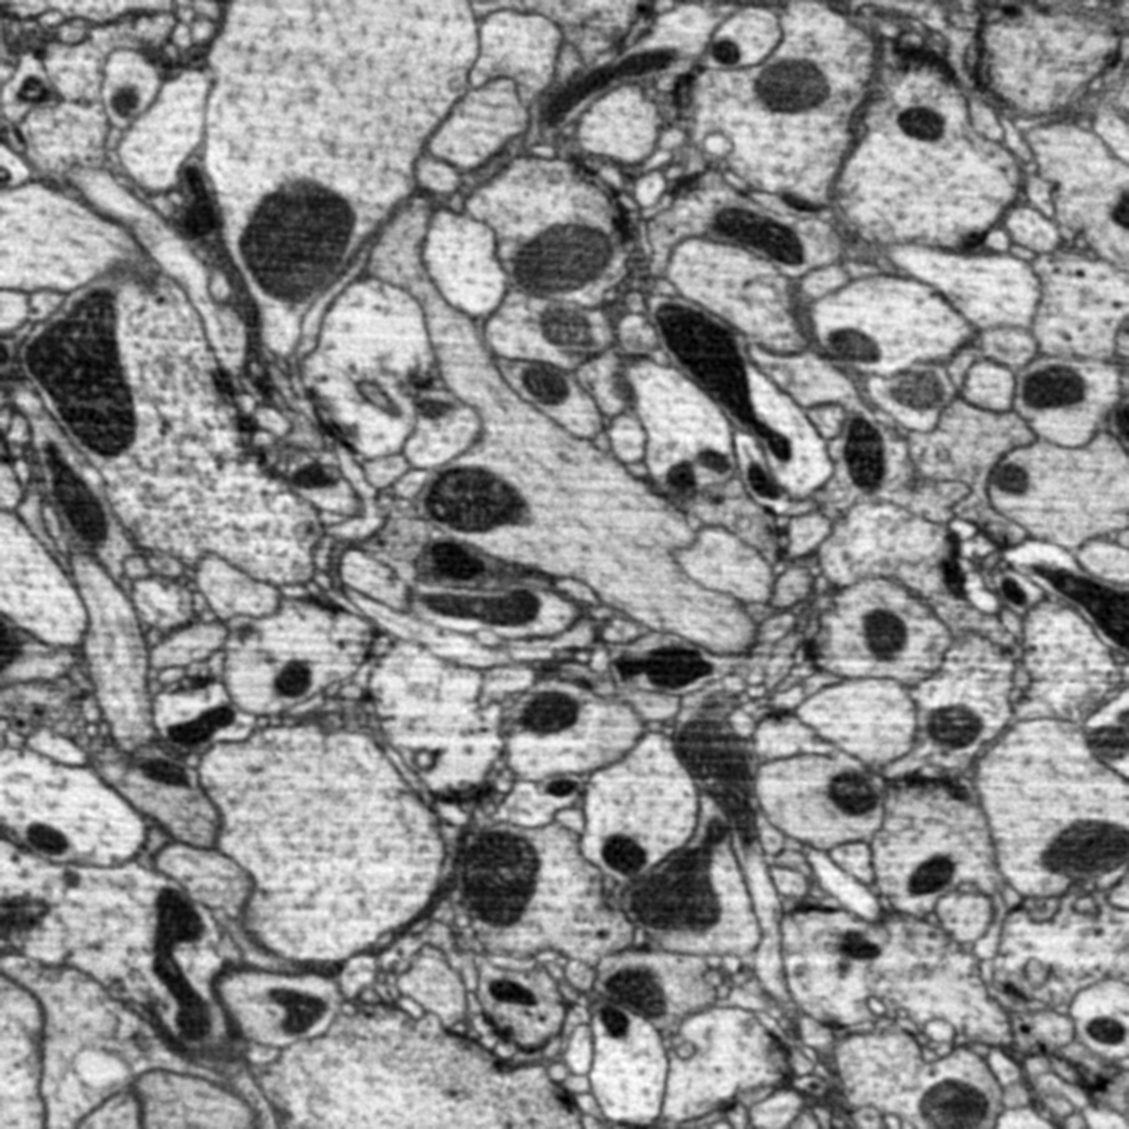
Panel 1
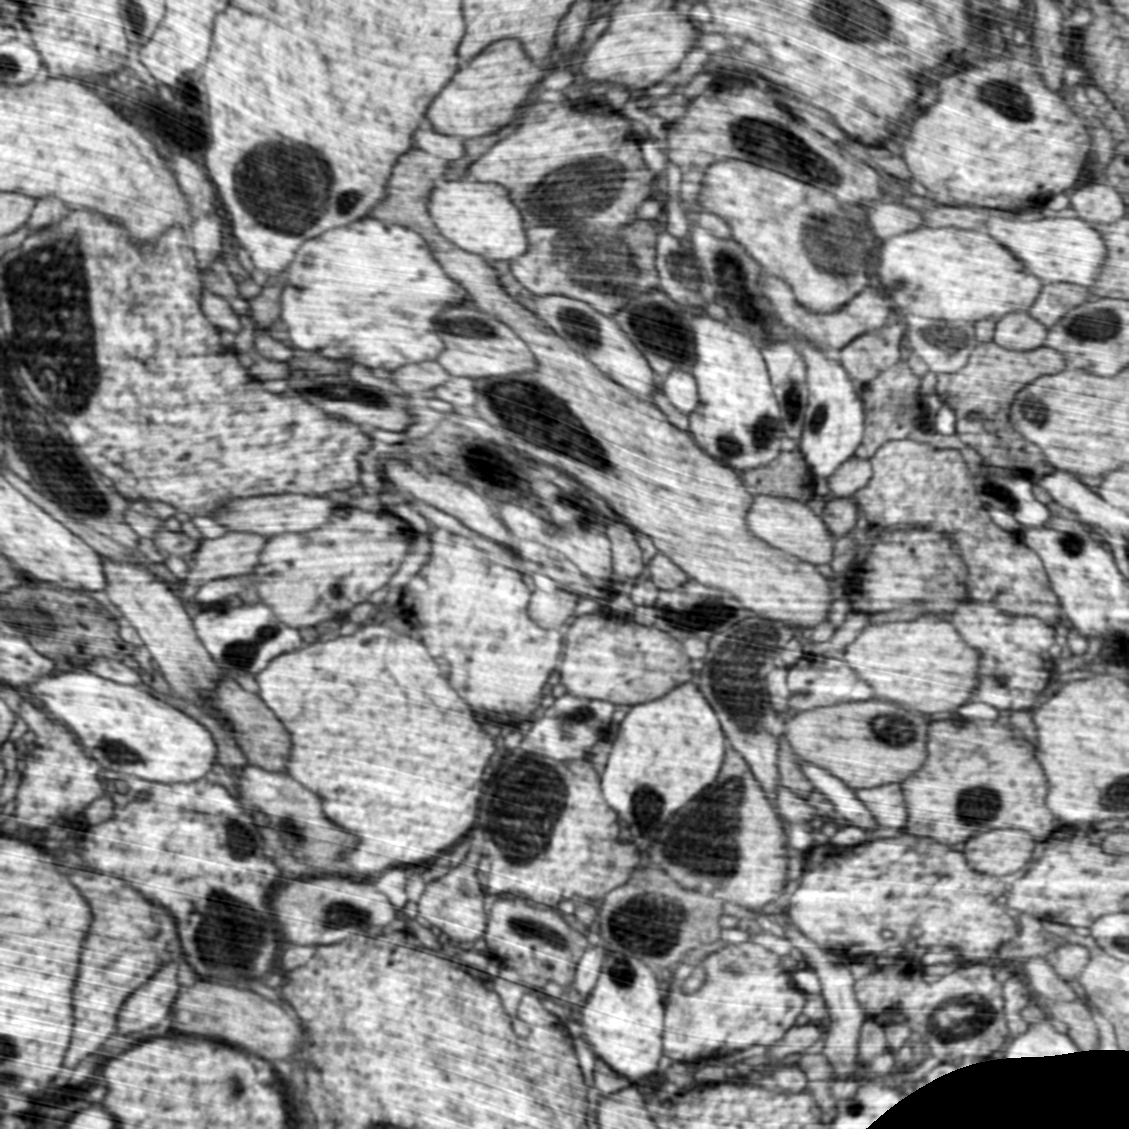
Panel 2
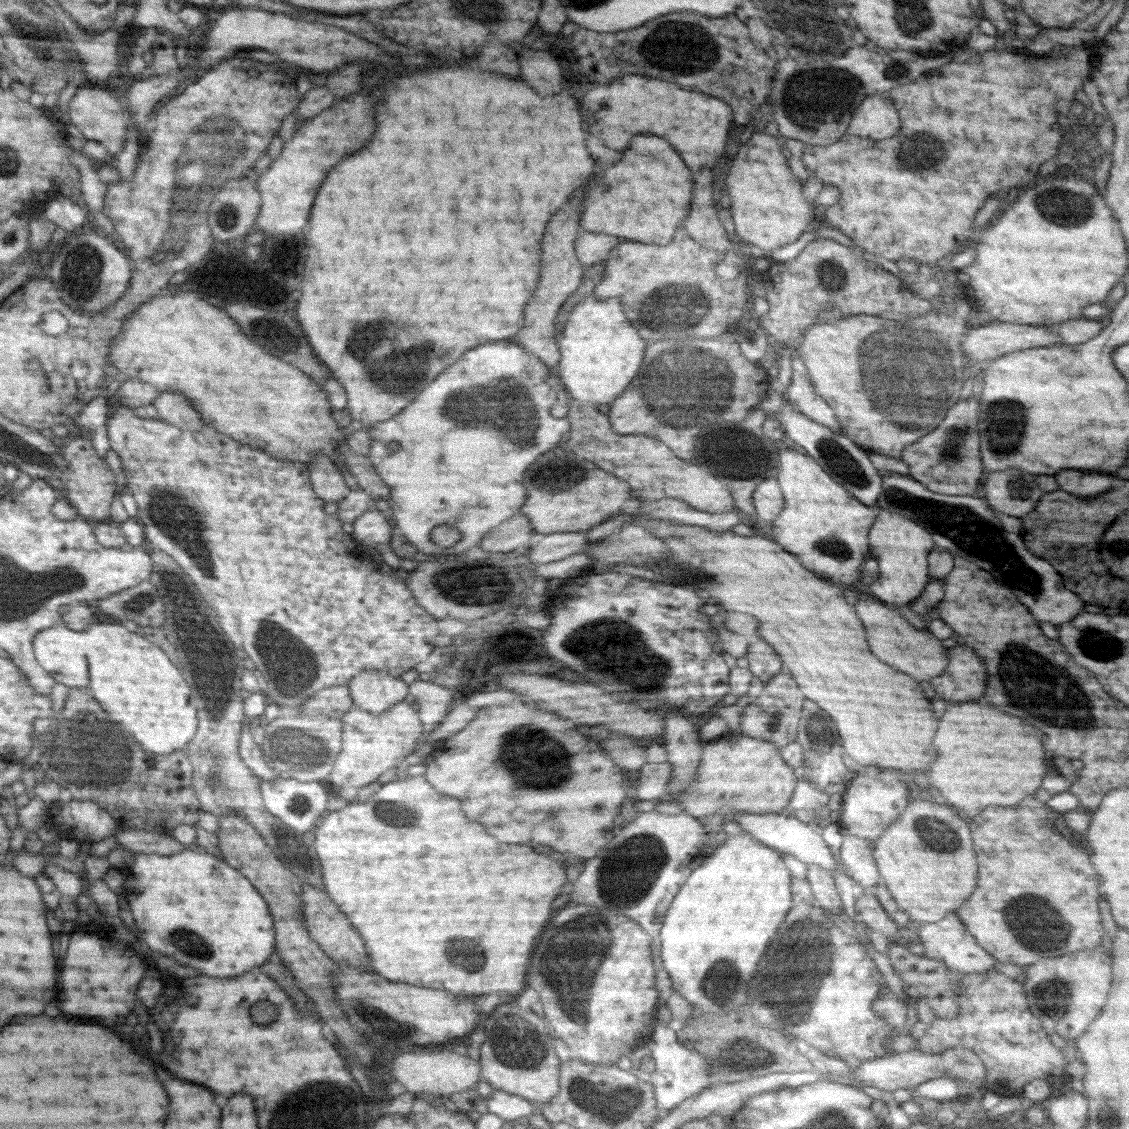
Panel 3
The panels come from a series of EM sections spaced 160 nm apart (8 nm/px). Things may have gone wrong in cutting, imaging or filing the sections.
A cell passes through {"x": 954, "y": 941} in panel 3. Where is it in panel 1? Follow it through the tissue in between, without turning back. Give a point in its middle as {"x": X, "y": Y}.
{"x": 856, "y": 857}

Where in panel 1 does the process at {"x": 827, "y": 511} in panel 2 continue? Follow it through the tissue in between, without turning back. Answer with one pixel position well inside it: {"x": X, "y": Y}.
{"x": 795, "y": 584}

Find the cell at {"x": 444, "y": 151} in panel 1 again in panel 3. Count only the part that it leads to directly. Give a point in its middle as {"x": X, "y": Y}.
{"x": 648, "y": 194}

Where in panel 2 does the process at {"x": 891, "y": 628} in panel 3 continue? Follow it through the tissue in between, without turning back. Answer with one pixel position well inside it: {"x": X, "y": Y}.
{"x": 788, "y": 525}

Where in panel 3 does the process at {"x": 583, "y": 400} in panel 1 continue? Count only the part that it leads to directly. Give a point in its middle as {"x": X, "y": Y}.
{"x": 657, "y": 475}

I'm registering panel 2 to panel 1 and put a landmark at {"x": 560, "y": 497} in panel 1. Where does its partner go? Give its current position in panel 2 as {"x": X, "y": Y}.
{"x": 608, "y": 434}

